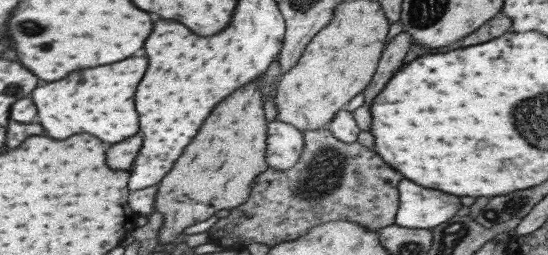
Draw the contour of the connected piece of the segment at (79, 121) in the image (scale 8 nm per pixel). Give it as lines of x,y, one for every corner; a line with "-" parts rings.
133,56
117,64
77,70
63,80
57,80
43,88
35,88
31,92
31,98
39,110
39,124
51,138
57,140
65,140
73,134
87,132
107,144
123,142
125,138
139,132
133,96
137,92
139,80
145,76
145,70
147,60

